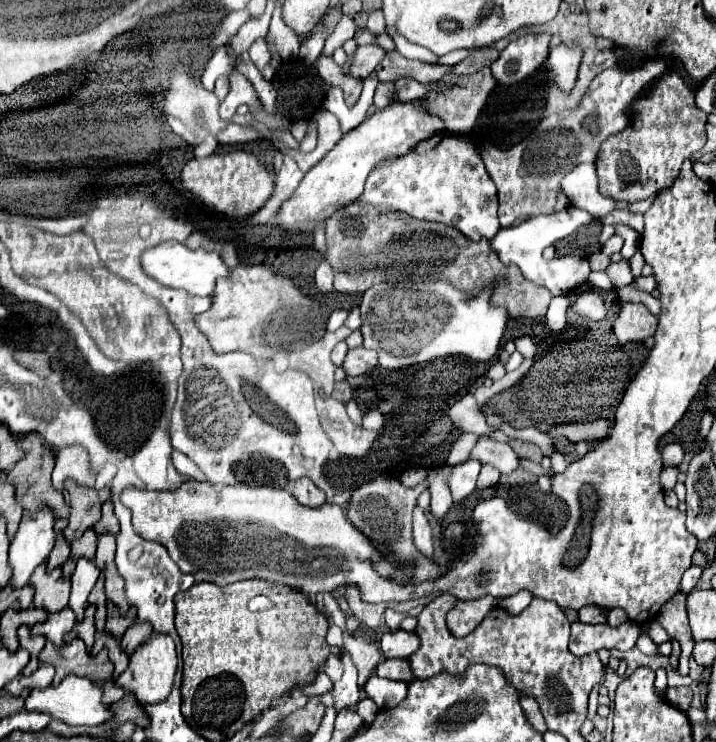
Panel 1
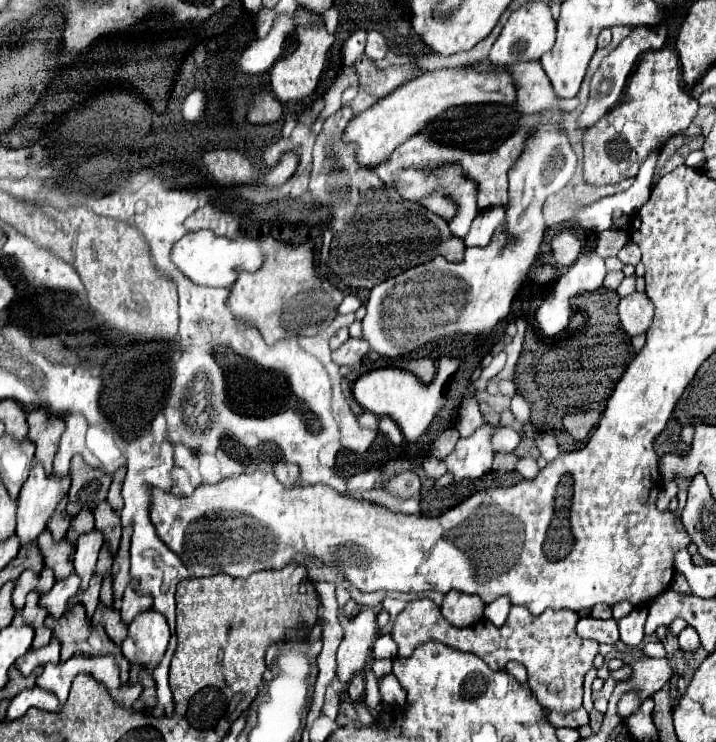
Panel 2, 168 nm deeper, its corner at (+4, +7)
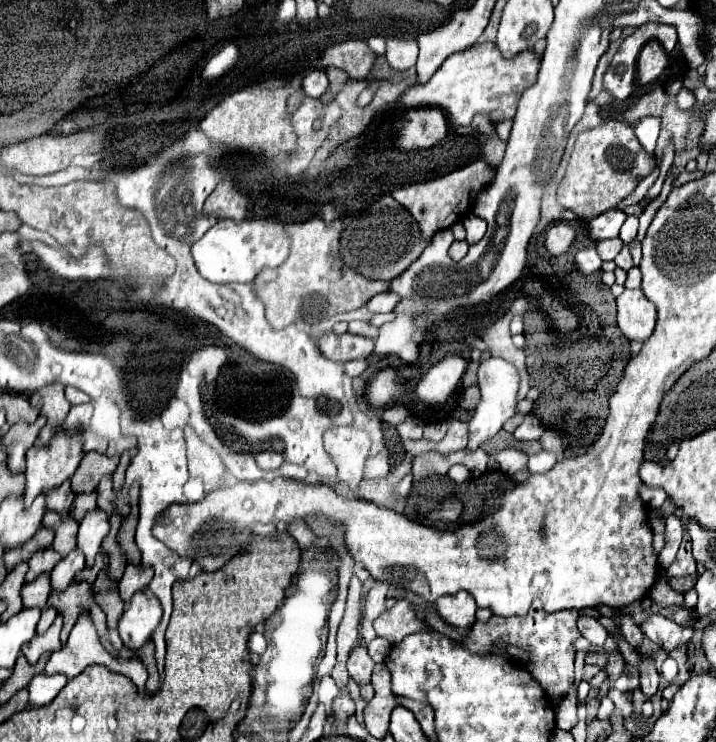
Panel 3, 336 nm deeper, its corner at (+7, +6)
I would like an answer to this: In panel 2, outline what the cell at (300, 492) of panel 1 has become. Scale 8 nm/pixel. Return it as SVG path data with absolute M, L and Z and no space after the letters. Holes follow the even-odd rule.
M276 462L272 466L276 478L282 482L282 484L294 484L298 482L298 476L300 476L300 470L296 464L290 464L290 462Z

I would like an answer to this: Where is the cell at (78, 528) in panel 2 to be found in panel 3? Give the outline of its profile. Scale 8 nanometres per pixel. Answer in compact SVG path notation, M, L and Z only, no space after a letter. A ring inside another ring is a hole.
M91 493L91 495L77 495L75 497L75 501L73 501L73 507L71 507L71 517L75 519L75 521L81 521L83 517L85 517L85 513L89 513L89 511L93 511L93 509L97 509L97 503L95 503L95 493Z

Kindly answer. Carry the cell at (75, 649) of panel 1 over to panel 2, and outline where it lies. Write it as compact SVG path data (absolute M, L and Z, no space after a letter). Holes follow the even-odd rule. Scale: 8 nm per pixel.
M82 604L70 608L60 618L46 618L46 626L54 630L54 636L62 642L62 660L68 660L74 652L84 654L102 654L110 652L116 656L116 662L120 666L120 680L122 684L128 682L128 670L130 664L124 658L120 646L110 642L102 626L92 626L92 622L86 618L86 608ZM96 638L96 640L94 640ZM100 646L100 648L98 648Z

